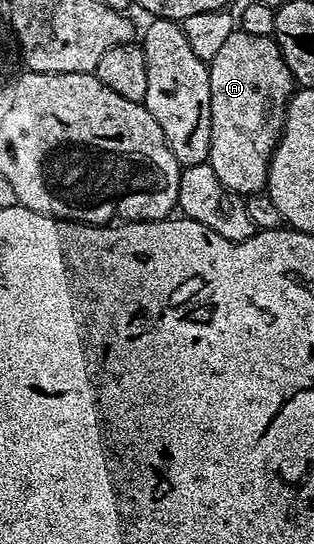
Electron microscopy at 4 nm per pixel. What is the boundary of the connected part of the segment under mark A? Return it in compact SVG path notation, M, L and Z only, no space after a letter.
M241 30L228 34L224 46L220 46L216 58L209 61L208 67L212 90L212 134L208 163L212 170L216 170L216 178L228 191L245 198L266 187L270 159L274 157L274 148L282 137L283 126L286 125L286 108L290 105L290 97L296 91L294 76L288 70L273 36L248 34Z

